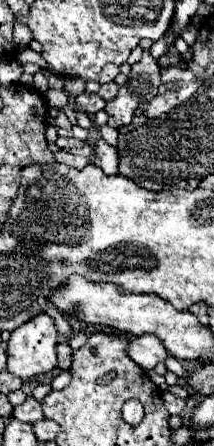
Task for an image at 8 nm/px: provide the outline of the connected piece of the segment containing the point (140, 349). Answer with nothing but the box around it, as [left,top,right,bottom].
[127,334,169,370]

